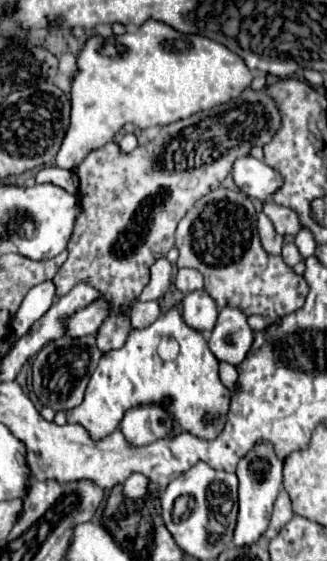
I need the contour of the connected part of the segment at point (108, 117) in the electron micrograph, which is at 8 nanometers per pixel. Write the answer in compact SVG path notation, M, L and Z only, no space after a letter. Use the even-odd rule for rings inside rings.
M152 19L136 33L114 37L114 57L106 55L104 47L104 39L92 37L78 55L80 75L76 75L70 91L70 127L56 155L56 165L62 169L76 169L90 151L112 141L130 121L138 121L140 129L148 129L188 119L188 115L236 99L252 81L244 59L222 43L188 35L186 47L186 35Z

